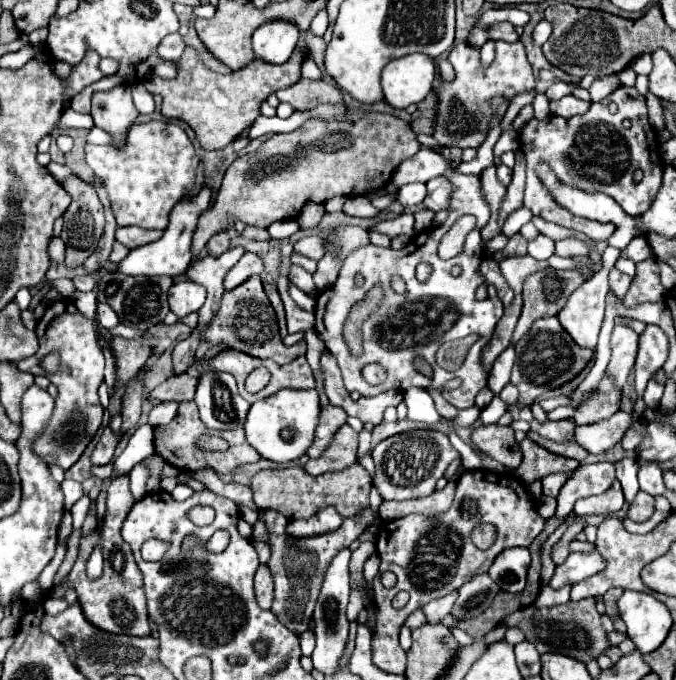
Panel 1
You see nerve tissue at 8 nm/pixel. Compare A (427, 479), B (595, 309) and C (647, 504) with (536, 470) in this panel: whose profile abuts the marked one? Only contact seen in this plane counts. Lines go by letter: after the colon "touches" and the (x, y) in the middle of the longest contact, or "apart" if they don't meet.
A: apart
B: apart
C: apart

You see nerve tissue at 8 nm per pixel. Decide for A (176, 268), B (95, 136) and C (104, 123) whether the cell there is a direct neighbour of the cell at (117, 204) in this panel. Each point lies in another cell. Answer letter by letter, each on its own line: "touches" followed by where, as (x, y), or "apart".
A: touches (169, 213)
B: touches (98, 144)
C: touches (126, 138)

